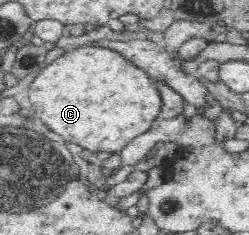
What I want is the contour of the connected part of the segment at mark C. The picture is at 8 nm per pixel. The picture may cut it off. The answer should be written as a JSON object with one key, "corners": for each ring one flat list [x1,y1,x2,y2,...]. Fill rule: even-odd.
{"corners":[[85,45,68,49,67,53,59,55,37,72,24,95,26,102,23,103,33,107,37,121,59,133,65,141,71,141,94,154,98,151,119,152,134,137,149,131,153,119,161,111,161,96,155,90,150,76,119,53,102,46]]}

